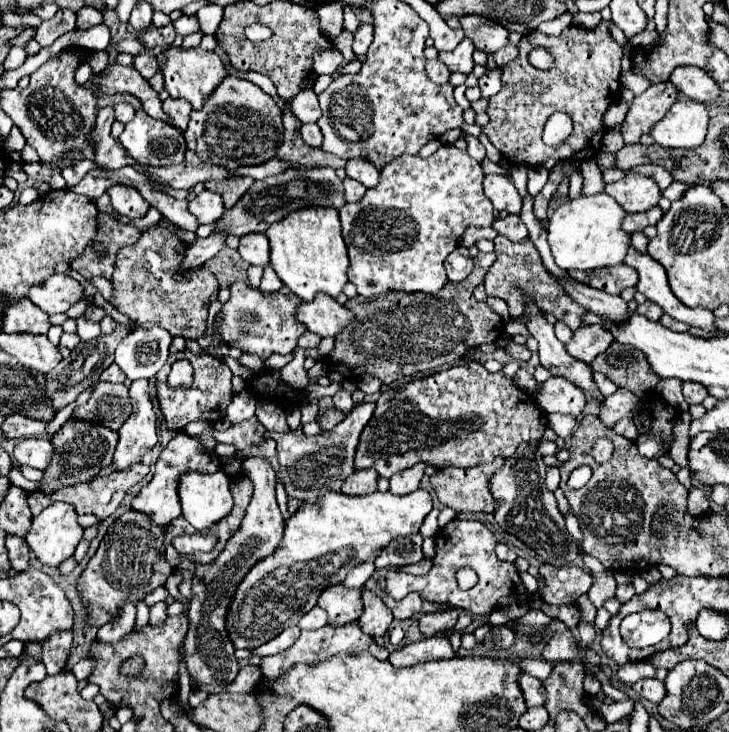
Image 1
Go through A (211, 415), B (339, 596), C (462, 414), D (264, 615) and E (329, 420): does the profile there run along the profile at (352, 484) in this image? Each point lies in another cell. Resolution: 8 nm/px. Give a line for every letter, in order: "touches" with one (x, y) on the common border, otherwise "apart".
A: apart
B: apart
C: touches (370, 467)
D: touches (357, 495)
E: apart

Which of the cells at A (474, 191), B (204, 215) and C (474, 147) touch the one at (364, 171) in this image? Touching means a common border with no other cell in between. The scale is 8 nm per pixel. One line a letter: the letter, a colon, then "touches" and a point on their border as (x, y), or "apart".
A: touches (378, 180)
B: apart
C: apart

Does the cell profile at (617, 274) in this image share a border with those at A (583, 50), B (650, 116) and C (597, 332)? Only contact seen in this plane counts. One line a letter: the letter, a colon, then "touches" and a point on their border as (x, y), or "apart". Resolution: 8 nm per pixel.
A: apart
B: apart
C: apart

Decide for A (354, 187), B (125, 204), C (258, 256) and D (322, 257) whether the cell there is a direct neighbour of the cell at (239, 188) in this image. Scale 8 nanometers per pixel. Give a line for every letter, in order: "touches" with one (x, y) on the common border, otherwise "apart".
A: apart
B: apart
C: apart
D: apart

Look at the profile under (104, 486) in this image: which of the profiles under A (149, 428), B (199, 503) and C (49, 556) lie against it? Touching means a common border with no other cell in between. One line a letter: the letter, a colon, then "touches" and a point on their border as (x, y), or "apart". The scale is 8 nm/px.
A: touches (128, 466)
B: apart
C: touches (59, 501)

